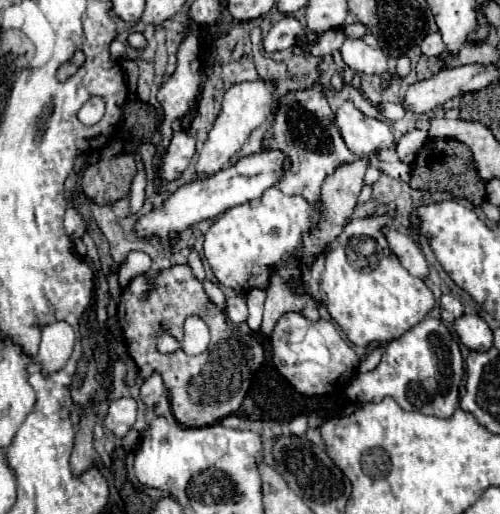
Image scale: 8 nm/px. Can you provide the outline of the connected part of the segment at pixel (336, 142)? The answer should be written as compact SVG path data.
M315 84L309 90L303 92L291 92L283 96L275 108L275 120L269 130L269 136L265 138L265 148L279 148L291 158L291 168L283 174L281 182L277 184L283 194L299 194L305 200L319 200L321 184L327 174L331 174L337 164L359 160L357 154L349 152L345 146L331 108L325 98L325 88L321 84Z

